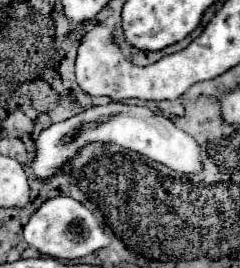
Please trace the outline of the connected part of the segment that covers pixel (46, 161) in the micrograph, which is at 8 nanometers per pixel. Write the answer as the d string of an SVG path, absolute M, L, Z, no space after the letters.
M111 101L109 105L89 107L79 115L73 115L61 123L53 123L43 129L35 141L37 155L31 163L33 177L41 183L53 179L77 153L89 143L107 143L107 145L121 145L135 153L145 155L151 161L163 163L173 171L179 173L197 173L201 171L201 149L197 141L175 127L175 123L159 113L153 113L149 107L127 105L119 101Z

